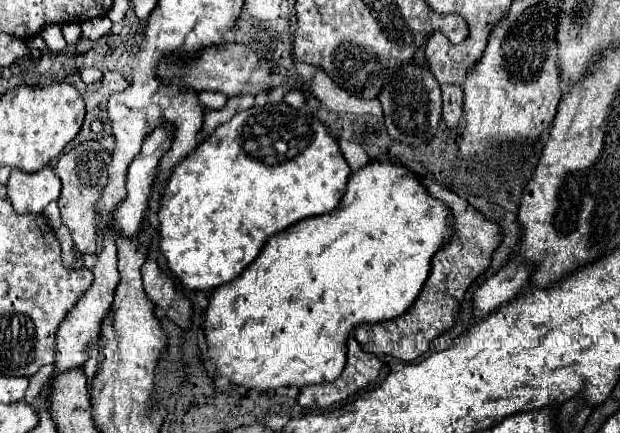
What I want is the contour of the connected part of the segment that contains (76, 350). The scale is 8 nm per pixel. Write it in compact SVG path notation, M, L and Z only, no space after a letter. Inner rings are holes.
M105 232L103 236L103 248L97 252L99 256L99 262L95 264L93 268L93 284L91 288L79 298L79 302L75 304L75 308L67 314L67 318L63 320L59 332L57 332L57 356L55 356L55 364L57 364L57 370L55 370L55 376L59 372L65 372L69 368L77 368L77 366L83 366L85 360L87 360L87 350L85 346L91 342L91 340L99 340L99 334L101 334L101 324L103 324L103 318L107 316L109 308L111 308L111 302L113 302L113 292L119 284L119 274L117 274L117 248L115 248L115 242L113 242L113 232Z

